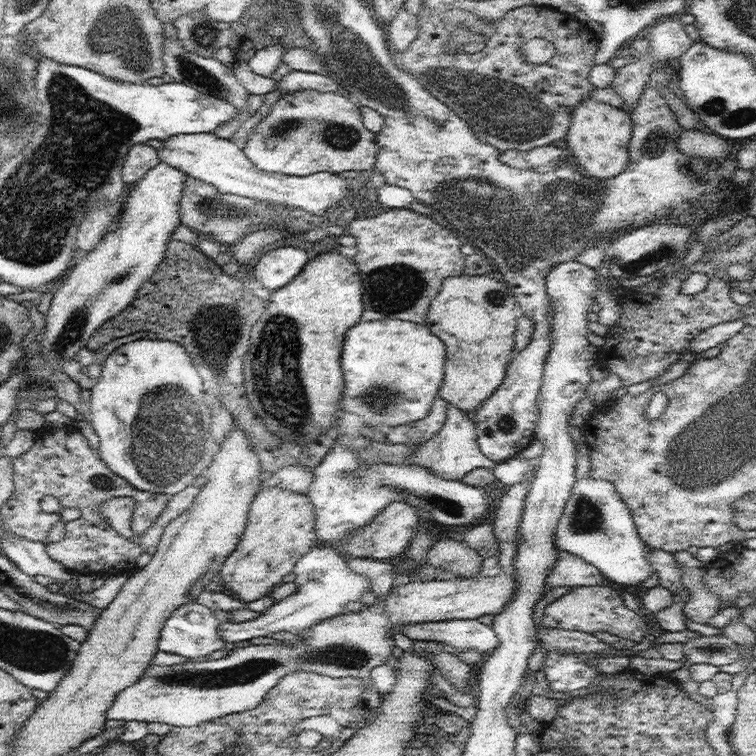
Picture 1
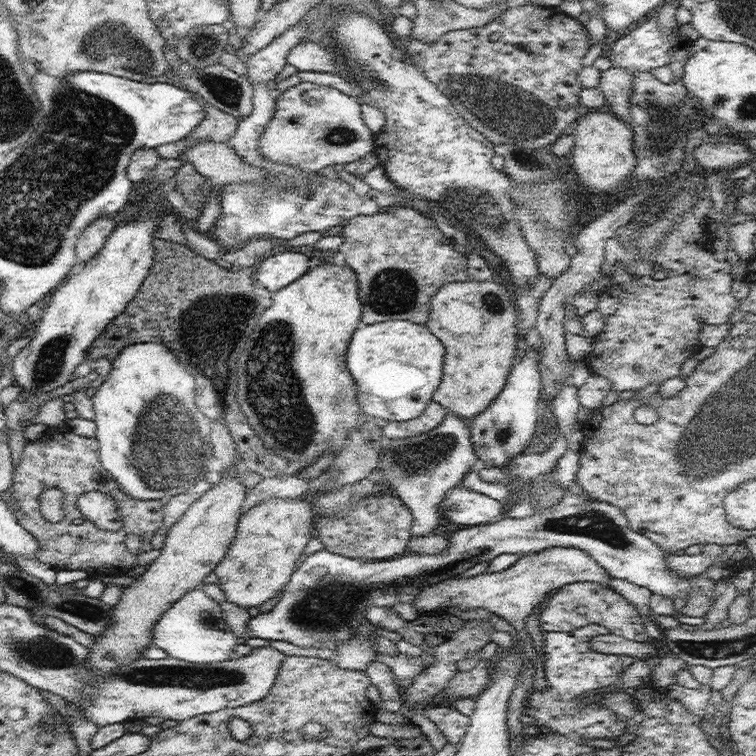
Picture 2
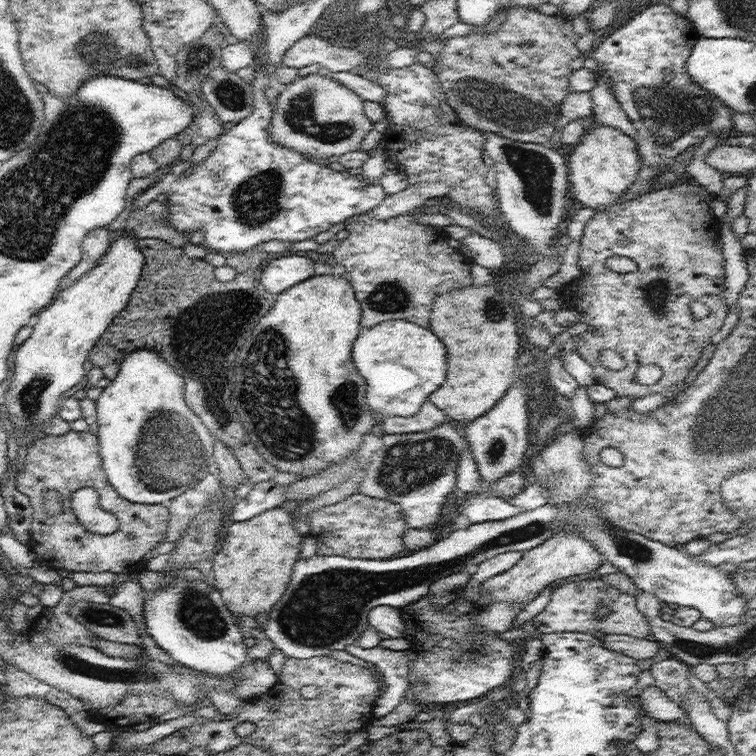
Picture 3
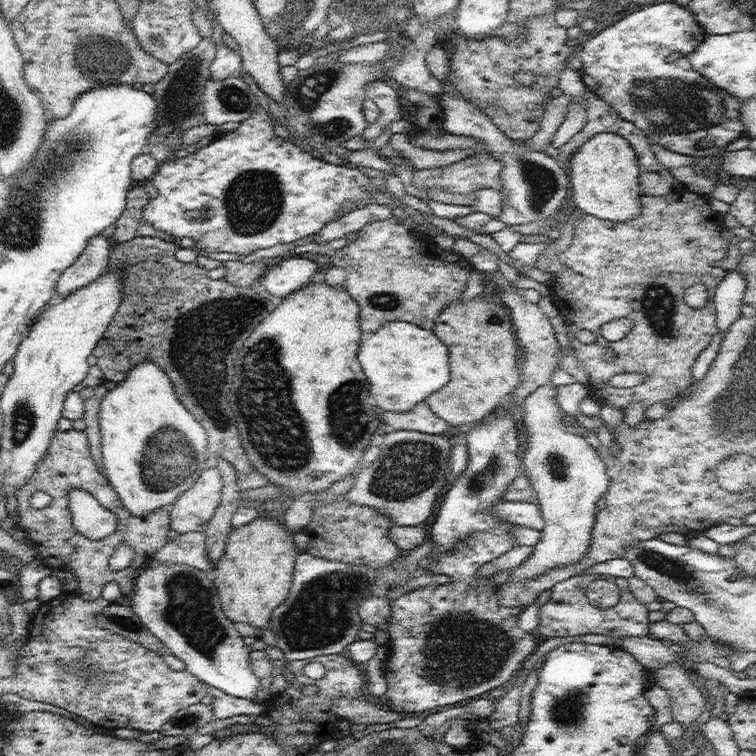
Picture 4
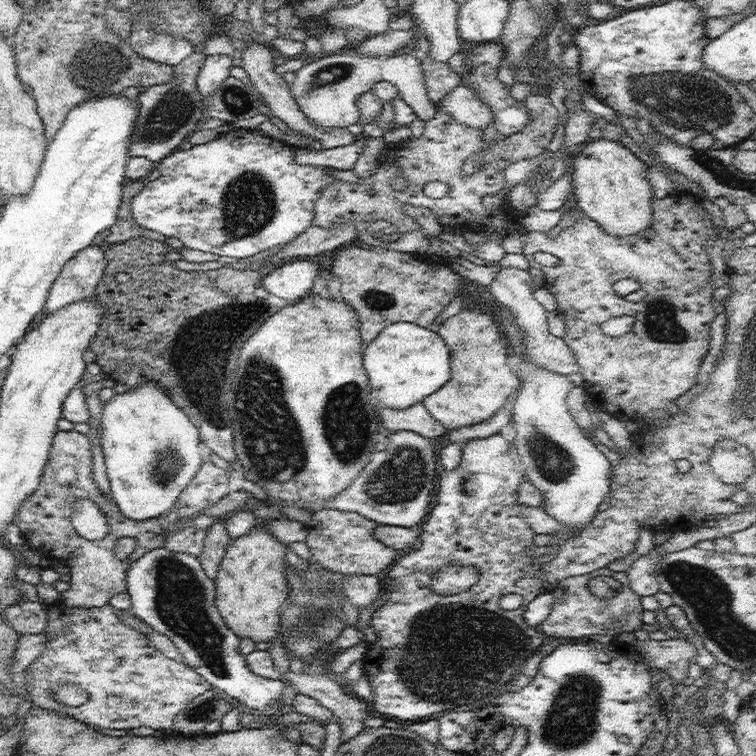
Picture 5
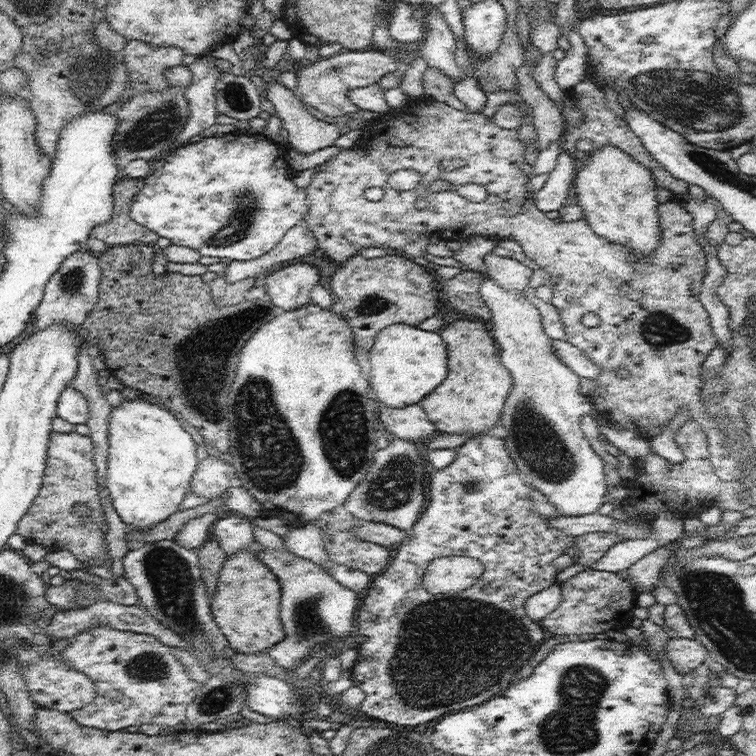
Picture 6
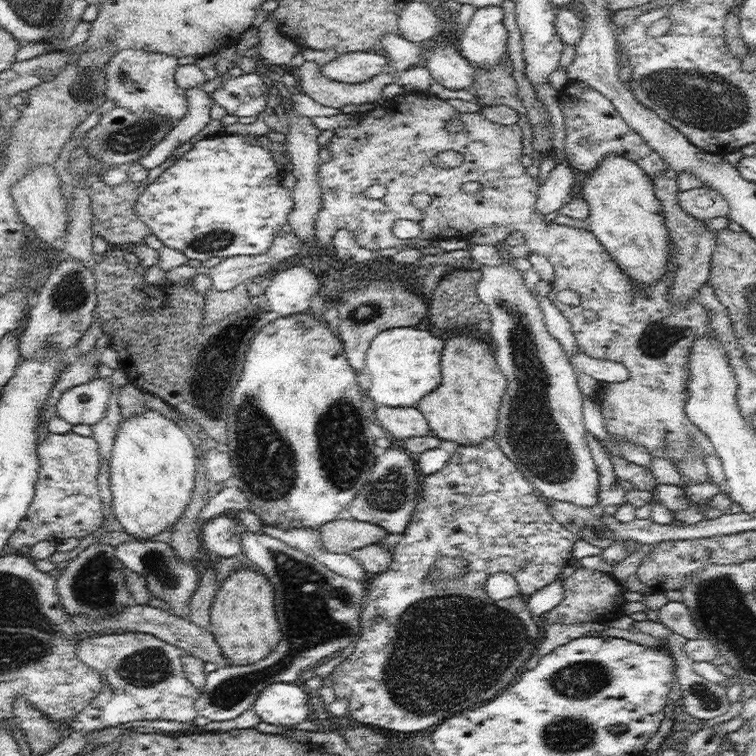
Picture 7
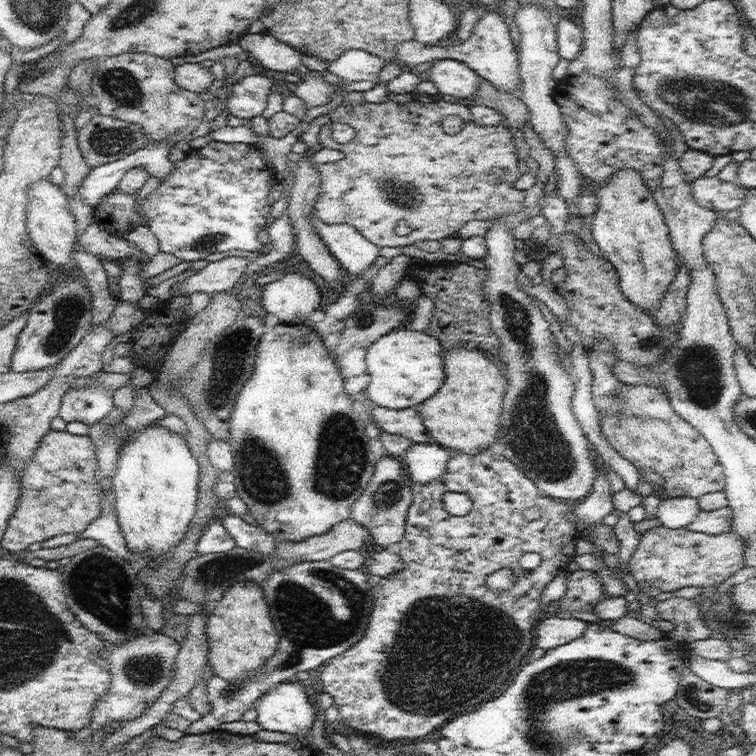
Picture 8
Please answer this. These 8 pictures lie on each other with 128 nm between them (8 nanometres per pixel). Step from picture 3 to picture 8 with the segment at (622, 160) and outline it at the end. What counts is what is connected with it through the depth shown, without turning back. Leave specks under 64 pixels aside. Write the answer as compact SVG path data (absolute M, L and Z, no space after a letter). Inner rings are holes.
M626 168L612 174L610 180L606 184L600 185L594 195L598 199L598 210L590 217L593 238L607 262L616 268L620 280L620 290L624 296L636 304L640 310L652 313L655 309L660 308L666 290L678 272L677 253L672 248L669 228L665 223L663 212L653 196L653 190L644 182L641 174L632 168Z

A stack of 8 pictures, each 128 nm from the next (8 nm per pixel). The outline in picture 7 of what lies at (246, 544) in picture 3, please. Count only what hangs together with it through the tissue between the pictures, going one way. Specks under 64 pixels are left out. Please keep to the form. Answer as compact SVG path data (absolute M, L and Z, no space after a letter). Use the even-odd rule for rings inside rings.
M242 568L230 574L219 586L209 611L208 630L222 648L228 666L246 666L266 658L282 640L282 630L275 615L274 588L258 568Z

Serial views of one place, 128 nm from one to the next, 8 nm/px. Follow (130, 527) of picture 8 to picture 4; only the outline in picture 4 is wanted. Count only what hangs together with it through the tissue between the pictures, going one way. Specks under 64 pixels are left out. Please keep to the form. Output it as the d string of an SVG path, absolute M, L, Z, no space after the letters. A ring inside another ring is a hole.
M150 362L138 364L138 368L135 367L128 374L126 381L108 391L101 400L99 423L107 482L113 486L124 508L132 516L144 516L158 508L172 506L208 468L210 453L206 429L180 404L166 374L162 374L162 370Z

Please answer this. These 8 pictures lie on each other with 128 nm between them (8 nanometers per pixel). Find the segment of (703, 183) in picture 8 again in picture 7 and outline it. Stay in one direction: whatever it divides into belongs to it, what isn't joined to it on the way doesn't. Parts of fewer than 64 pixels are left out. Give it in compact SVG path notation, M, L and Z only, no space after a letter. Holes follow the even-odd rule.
M705 184L692 190L680 191L678 203L689 215L702 222L716 217L726 217L729 214L726 197Z

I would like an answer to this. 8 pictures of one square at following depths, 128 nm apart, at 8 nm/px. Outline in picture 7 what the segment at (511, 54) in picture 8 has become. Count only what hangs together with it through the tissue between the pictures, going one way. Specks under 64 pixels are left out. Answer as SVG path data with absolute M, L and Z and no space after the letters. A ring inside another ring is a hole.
M501 6L476 8L459 42L459 53L476 68L496 68L506 58L508 42Z

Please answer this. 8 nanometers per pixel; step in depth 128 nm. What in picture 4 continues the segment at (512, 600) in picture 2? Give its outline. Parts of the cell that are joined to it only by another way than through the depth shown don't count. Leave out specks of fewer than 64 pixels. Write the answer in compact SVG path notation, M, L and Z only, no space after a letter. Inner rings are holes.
M551 383L540 386L522 402L522 424L528 432L528 449L526 449L522 469L534 489L534 500L540 505L544 528L540 542L533 546L530 556L510 574L508 581L540 577L542 573L546 573L552 567L558 565L562 567L582 559L590 549L595 514L598 511L596 502L604 497L610 486L606 464L602 462L596 449L578 435L576 426L570 422L558 405L558 388Z

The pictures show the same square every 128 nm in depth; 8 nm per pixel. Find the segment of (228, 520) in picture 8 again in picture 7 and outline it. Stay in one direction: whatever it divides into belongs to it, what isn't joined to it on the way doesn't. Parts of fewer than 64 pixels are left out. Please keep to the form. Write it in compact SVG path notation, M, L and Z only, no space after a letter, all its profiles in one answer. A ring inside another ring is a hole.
M244 528L240 540L244 555L264 576L268 576L274 588L275 615L282 630L282 640L266 658L256 663L226 665L207 674L194 709L198 716L212 722L240 716L252 708L266 686L276 682L300 682L300 675L306 668L356 641L362 629L360 616L368 602L366 579L342 576L316 561L312 555L264 533Z

